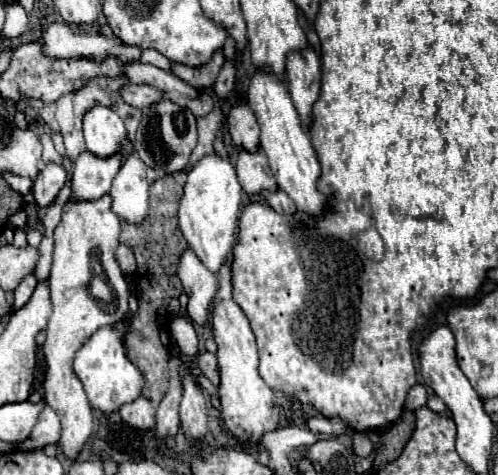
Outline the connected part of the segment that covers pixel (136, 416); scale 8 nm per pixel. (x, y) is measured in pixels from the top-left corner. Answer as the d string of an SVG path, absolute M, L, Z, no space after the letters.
M137 397L133 403L127 403L119 409L121 419L135 429L153 429L155 427L155 407L149 399Z

